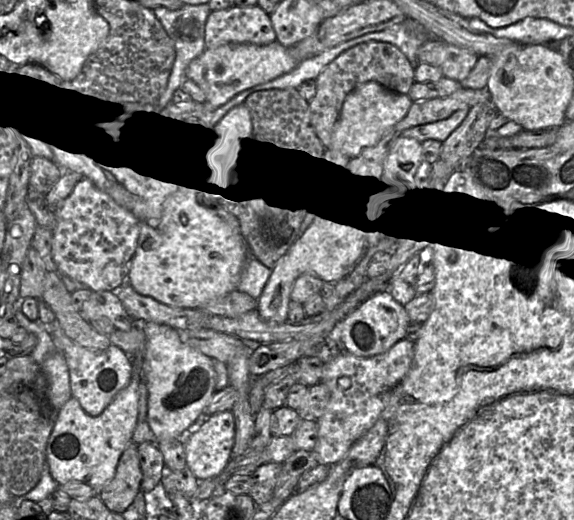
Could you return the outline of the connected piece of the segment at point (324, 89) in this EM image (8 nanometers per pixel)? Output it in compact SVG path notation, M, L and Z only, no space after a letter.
M369 41L356 45L329 63L317 77L316 92L308 103L311 126L323 148L328 148L343 102L347 95L362 83L374 81L389 91L407 94L414 81L415 67L395 45Z

